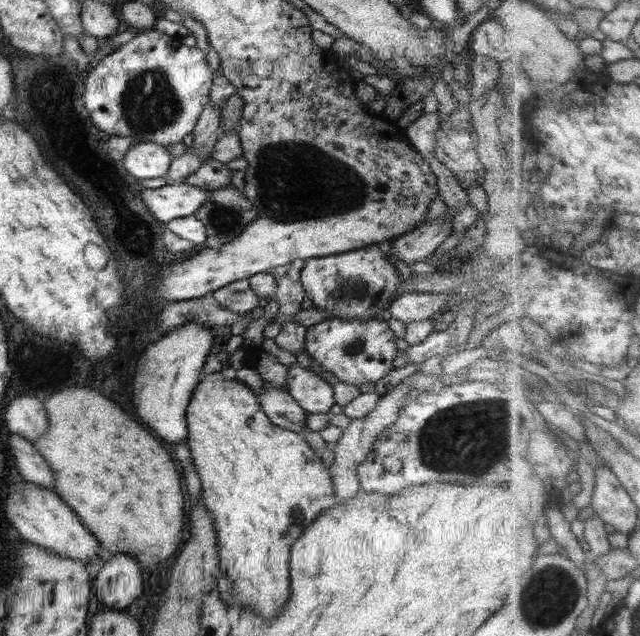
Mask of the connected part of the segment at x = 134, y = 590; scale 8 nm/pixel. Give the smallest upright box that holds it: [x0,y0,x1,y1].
[94,553,143,609]

